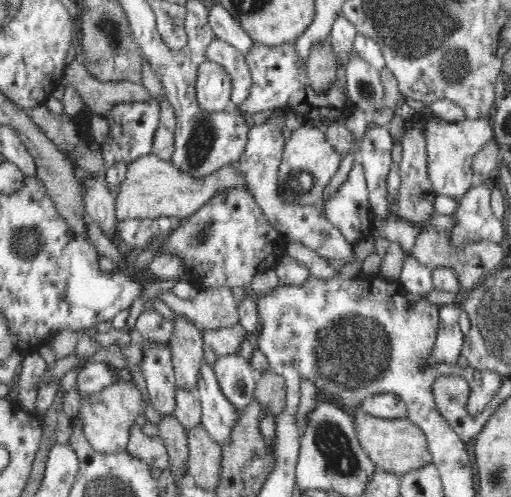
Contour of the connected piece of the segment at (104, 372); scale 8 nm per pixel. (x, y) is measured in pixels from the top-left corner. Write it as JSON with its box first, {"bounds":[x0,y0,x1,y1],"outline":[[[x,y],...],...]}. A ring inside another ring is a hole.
{"bounds":[76,361,118,398],"outline":[[[96,361],[83,366],[77,375],[76,386],[81,398],[100,392],[102,388],[110,386],[118,376],[118,368],[109,363]]]}

